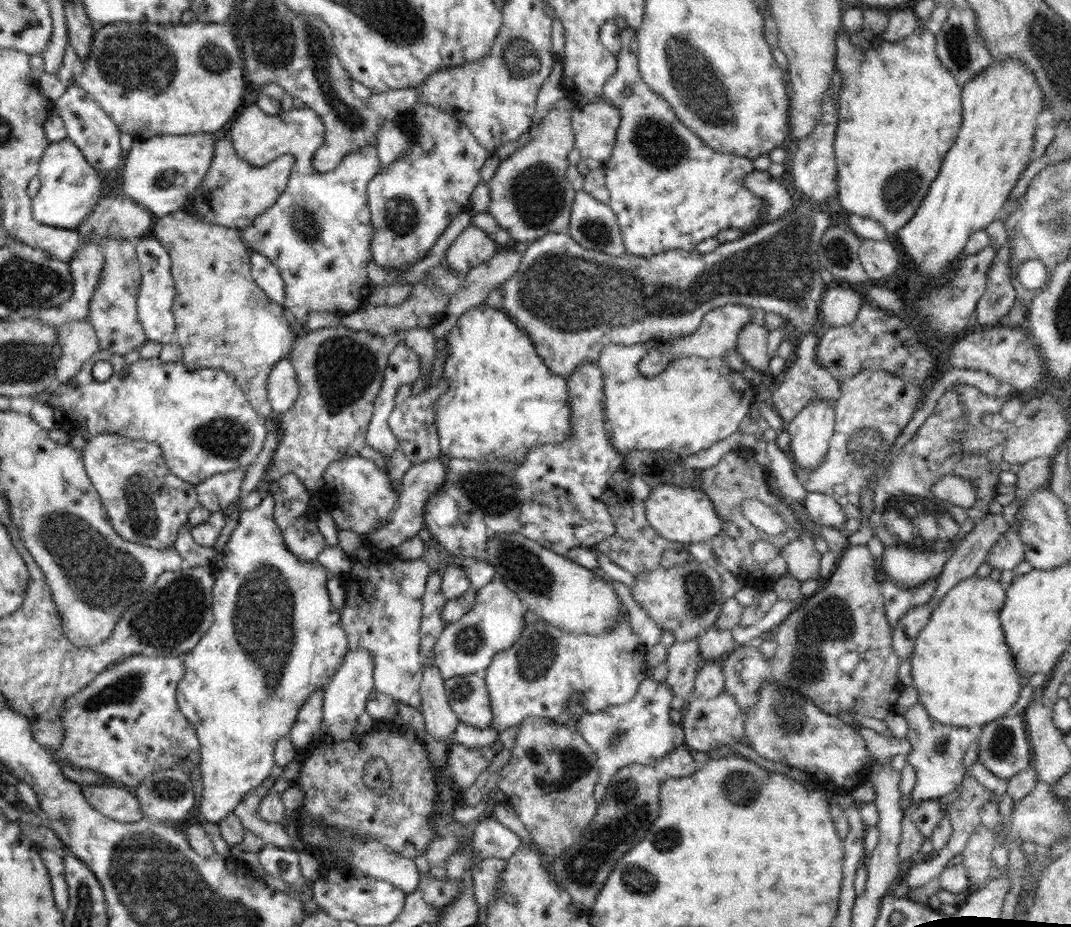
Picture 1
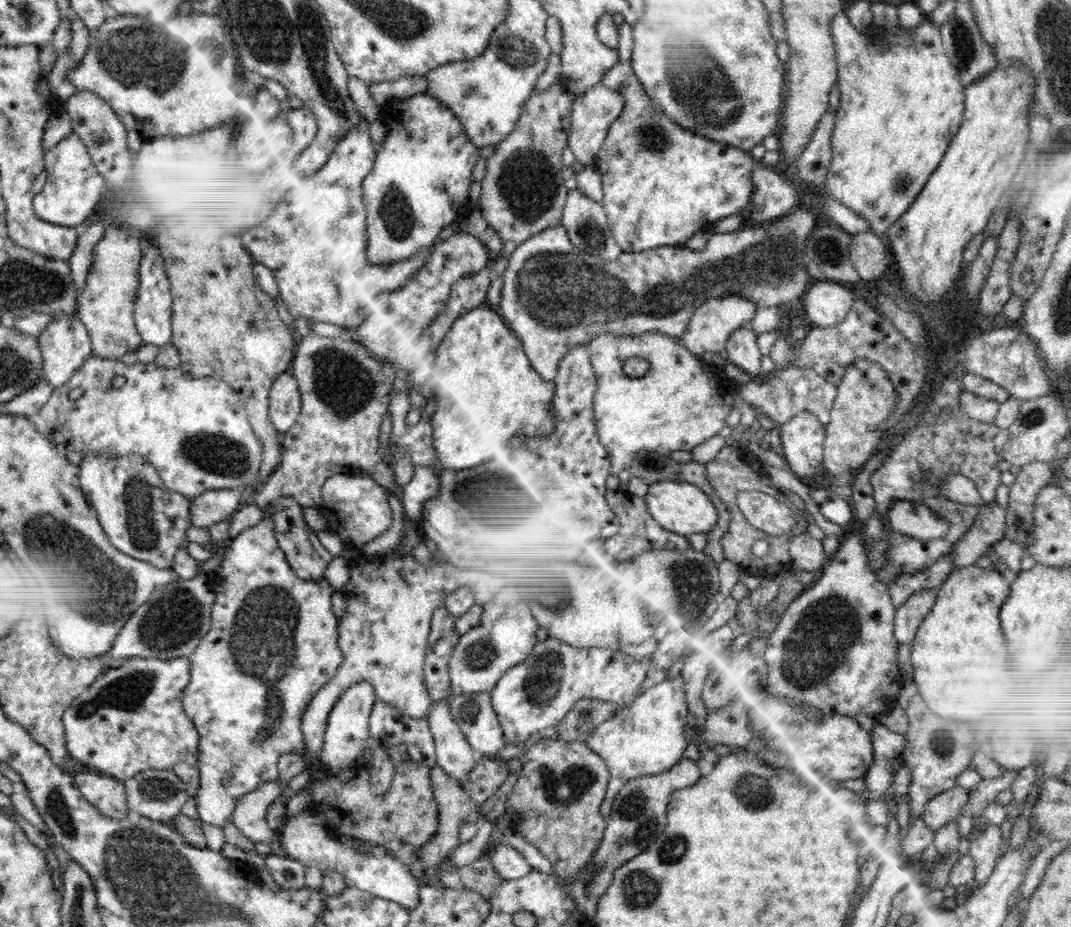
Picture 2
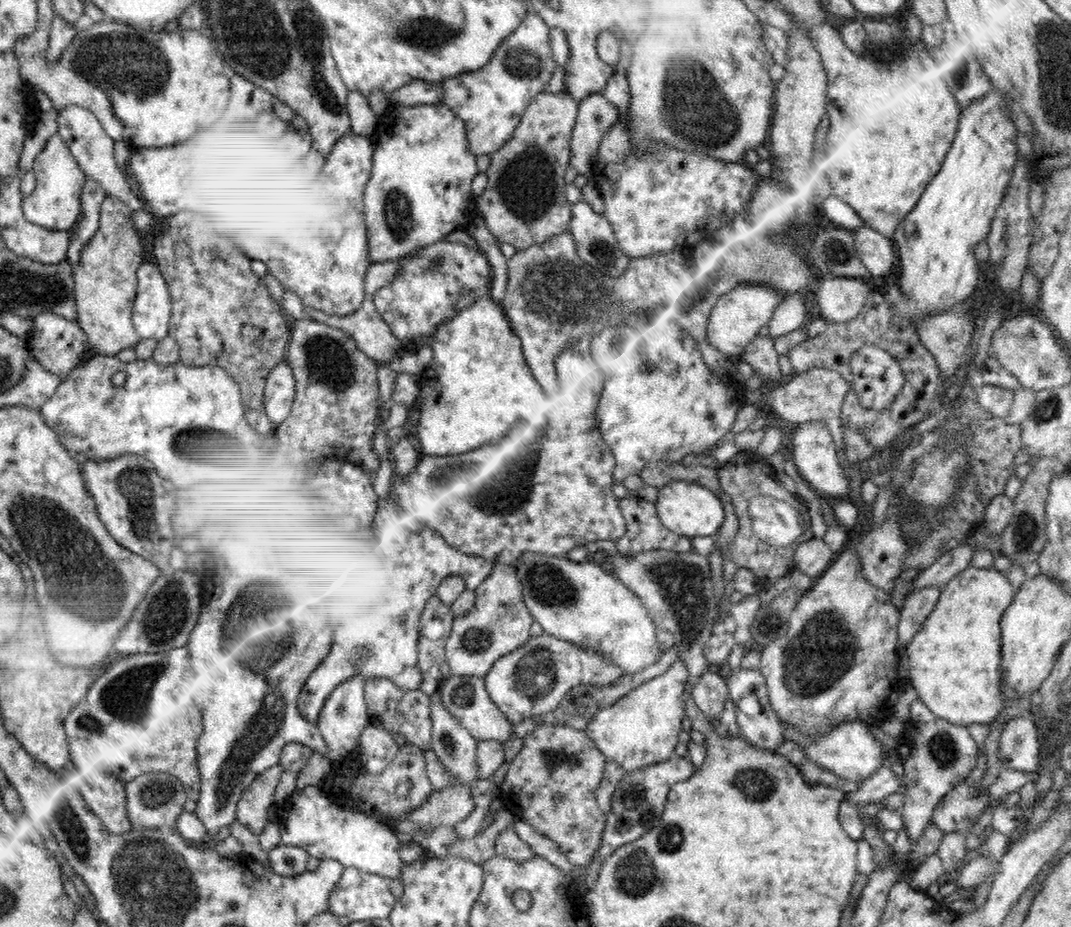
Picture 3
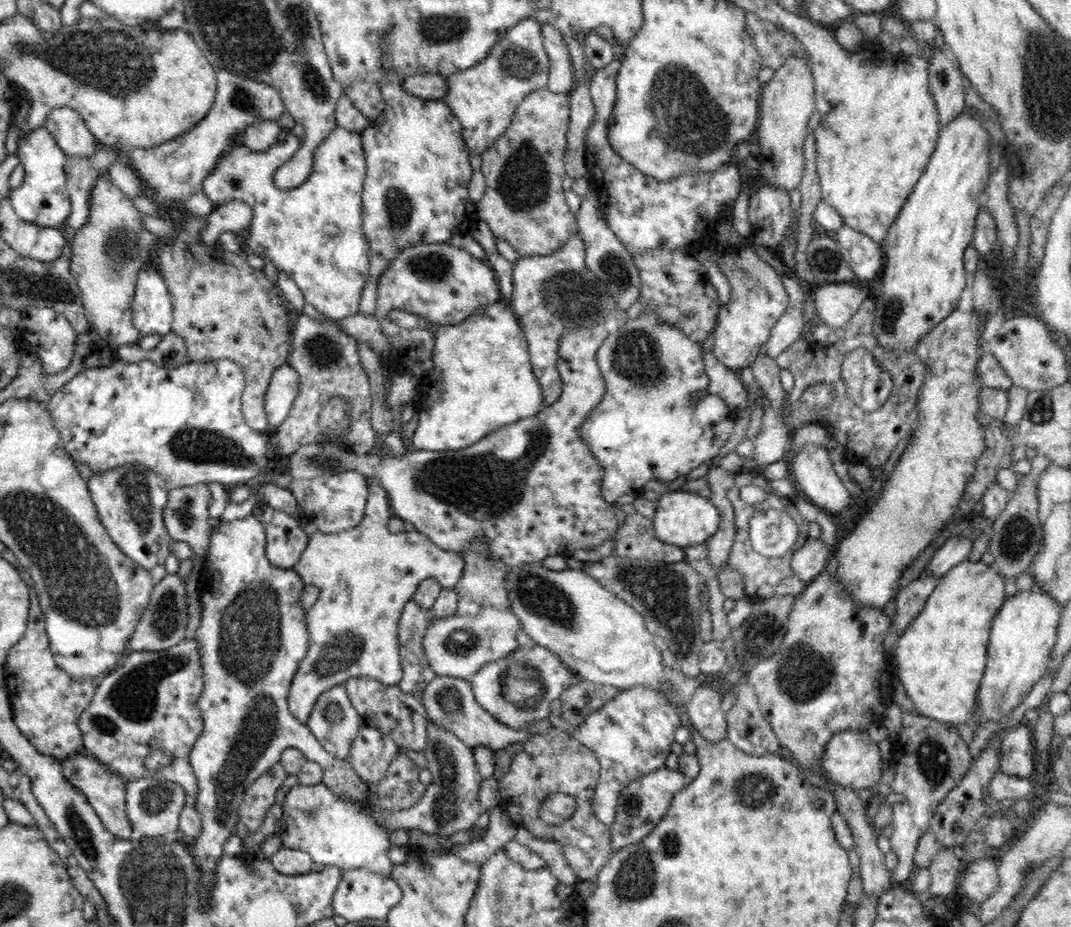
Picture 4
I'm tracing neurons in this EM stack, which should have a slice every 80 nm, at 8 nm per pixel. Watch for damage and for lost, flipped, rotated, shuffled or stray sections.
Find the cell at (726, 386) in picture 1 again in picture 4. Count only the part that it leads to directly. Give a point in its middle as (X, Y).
(645, 430)

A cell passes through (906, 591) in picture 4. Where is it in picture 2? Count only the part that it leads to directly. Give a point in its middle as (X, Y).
(908, 620)

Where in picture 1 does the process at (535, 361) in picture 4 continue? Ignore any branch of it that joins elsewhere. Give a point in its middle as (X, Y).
(572, 302)

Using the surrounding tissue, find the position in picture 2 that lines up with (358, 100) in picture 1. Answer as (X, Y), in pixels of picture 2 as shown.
(353, 93)

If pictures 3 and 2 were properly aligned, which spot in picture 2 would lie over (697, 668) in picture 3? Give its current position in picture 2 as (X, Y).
(703, 673)

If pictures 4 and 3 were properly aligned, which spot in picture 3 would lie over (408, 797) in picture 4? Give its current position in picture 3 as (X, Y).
(412, 793)

